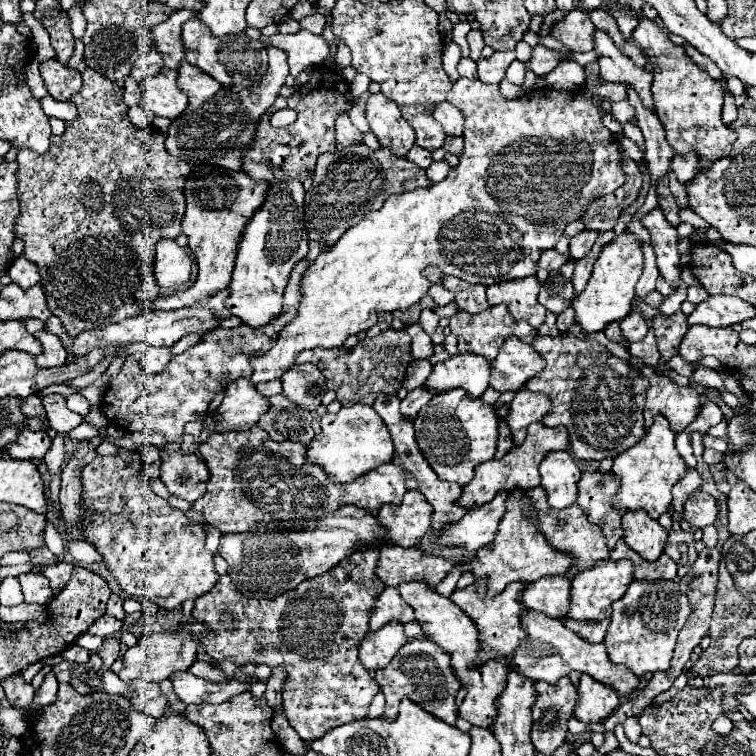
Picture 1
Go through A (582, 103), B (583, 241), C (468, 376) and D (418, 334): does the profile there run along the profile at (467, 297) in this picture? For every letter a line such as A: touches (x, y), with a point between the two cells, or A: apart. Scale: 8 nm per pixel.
A: touches (470, 283)
B: apart
C: apart
D: apart

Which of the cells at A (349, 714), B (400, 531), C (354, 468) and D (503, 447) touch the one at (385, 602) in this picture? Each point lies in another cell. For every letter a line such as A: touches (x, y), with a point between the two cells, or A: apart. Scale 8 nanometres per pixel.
A: touches (372, 607)
B: apart
C: apart
D: apart

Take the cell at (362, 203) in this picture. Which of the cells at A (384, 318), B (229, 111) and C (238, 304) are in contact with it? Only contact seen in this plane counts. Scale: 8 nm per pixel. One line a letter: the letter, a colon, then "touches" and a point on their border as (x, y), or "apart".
A: apart
B: apart
C: touches (304, 218)

